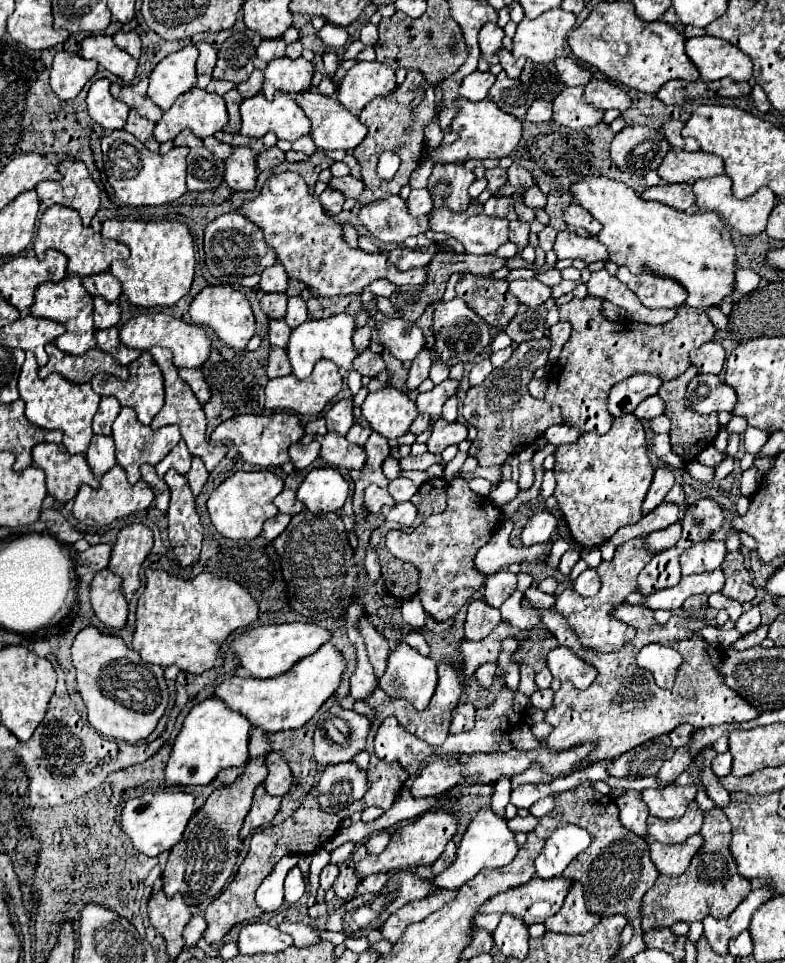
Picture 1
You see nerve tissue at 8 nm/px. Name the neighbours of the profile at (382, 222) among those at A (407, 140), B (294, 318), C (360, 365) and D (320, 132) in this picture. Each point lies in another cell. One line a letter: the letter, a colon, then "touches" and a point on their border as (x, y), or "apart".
A: touches (386, 196)
B: apart
C: apart
D: apart

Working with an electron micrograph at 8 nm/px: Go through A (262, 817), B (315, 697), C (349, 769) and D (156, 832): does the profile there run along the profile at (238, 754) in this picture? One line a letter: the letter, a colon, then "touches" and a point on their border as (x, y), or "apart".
A: apart
B: touches (233, 710)
C: apart
D: touches (179, 788)

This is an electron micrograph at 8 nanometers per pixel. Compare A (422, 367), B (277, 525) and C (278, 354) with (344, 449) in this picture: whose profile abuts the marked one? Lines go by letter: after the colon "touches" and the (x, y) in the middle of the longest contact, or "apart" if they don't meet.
A: apart
B: apart
C: apart

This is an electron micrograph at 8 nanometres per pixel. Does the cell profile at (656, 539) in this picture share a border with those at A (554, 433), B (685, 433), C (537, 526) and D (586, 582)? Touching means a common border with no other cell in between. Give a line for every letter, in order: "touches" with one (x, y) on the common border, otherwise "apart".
A: apart
B: apart
C: apart
D: apart

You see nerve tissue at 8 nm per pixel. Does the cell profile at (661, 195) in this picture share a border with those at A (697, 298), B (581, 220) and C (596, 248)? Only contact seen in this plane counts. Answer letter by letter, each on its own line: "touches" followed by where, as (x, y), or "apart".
A: touches (662, 202)
B: apart
C: apart

